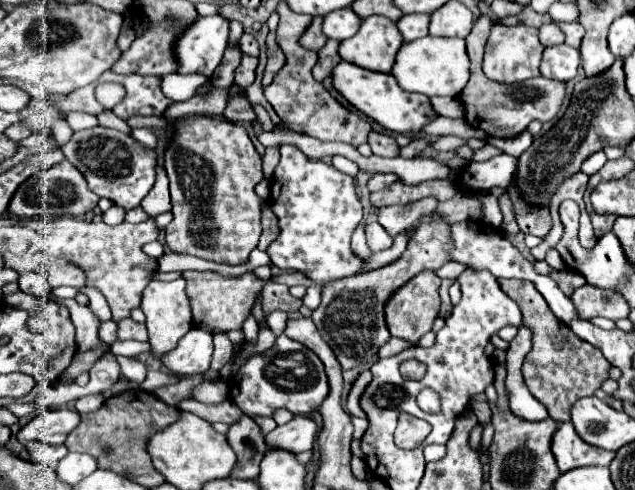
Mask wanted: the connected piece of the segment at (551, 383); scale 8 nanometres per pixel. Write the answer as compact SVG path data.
M499 280L499 286L507 296L511 296L511 300L519 304L523 326L531 328L533 332L533 348L523 362L523 368L527 368L527 388L547 408L549 416L555 422L569 422L569 410L575 400L583 396L593 396L601 382L609 378L607 370L611 364L595 346L577 338L561 320L555 318L533 282Z

